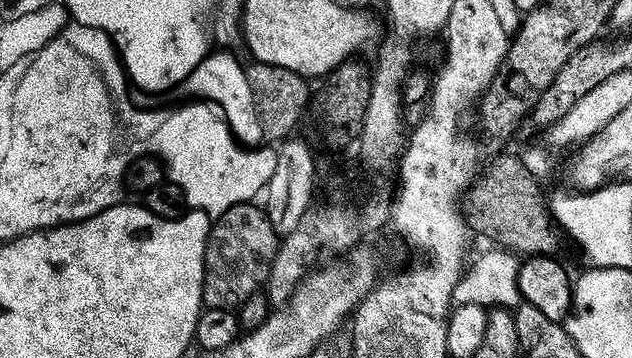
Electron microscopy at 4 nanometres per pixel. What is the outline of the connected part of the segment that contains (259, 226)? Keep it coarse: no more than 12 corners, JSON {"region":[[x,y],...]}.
{"region":[[253,201],[212,220],[203,303],[237,309],[279,236]]}

